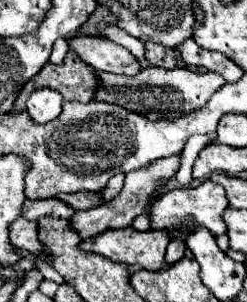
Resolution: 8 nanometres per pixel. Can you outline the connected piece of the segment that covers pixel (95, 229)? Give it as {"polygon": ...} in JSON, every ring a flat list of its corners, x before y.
{"polygon":[[179,154,177,156,167,156,167,158,161,158,161,160,155,160,153,164,147,164,139,170,129,172,127,178,125,178,125,186,121,188,121,192,109,204,103,204,101,208,93,208,89,212,73,214,73,218,70,219,71,228,79,232,83,240,87,240,91,236,97,236,99,232,109,230,109,228,127,228,127,226,131,226,131,222,149,208,149,204,155,198,161,184,177,174,179,160,181,160]]}

